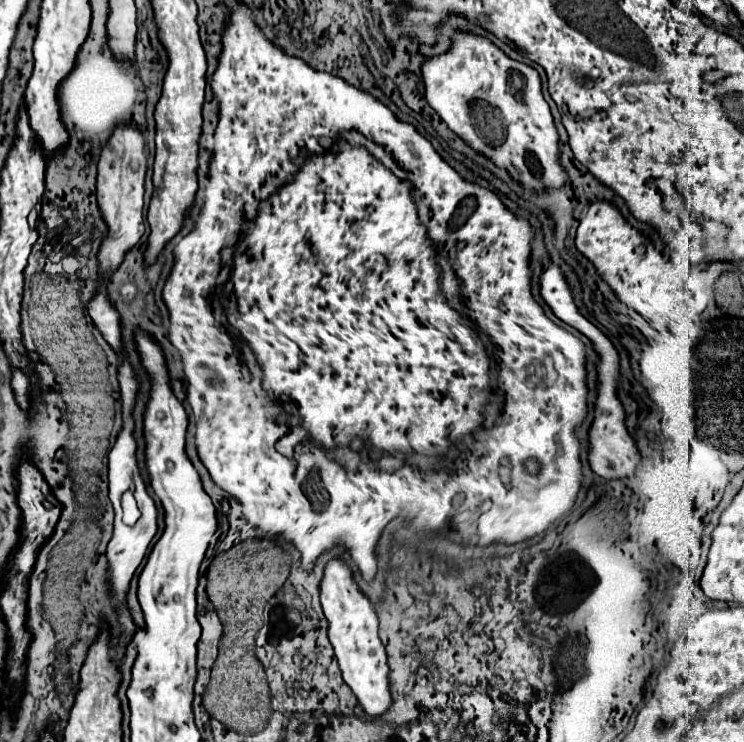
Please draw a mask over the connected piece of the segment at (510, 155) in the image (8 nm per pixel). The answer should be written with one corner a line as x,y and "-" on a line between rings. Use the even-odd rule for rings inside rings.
456,34
446,54
422,66
422,78
428,104
474,152
506,170
526,190
544,192
566,186
568,174
560,164
558,132
534,68
510,60
486,38

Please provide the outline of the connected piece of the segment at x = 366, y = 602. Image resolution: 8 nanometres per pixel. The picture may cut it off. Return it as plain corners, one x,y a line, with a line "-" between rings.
334,558
324,568
324,578
320,584
320,602
322,610
330,622
328,634
334,646
342,676
346,684
356,694
360,706
370,716
380,716
392,704
390,686
388,686
388,664
386,652
378,638
378,616
370,598
362,592
358,582
354,580
354,572
342,558

